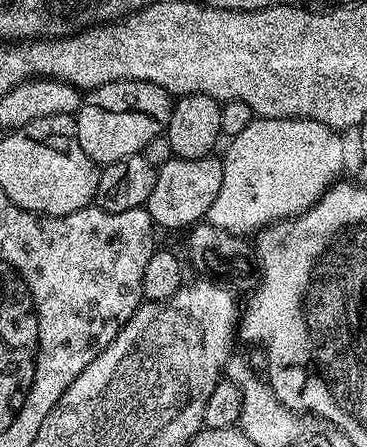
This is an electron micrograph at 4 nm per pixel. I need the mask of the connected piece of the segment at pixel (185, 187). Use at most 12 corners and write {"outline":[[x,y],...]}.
{"outline":[[172,156],[156,169],[145,209],[186,231],[221,192],[218,157]]}

